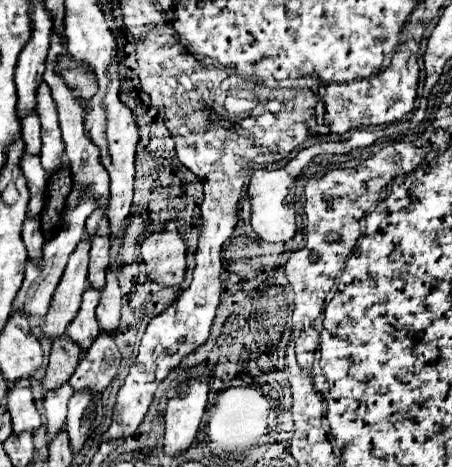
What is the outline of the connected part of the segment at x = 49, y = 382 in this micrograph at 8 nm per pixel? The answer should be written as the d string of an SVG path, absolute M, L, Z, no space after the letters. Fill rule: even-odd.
M67 334L59 336L59 340L53 340L43 388L51 390L67 382L71 372L75 370L75 364L79 362L79 356L81 356L81 348L75 348L75 342Z

